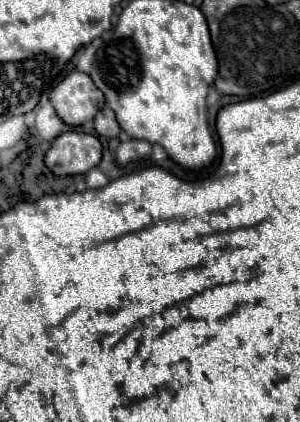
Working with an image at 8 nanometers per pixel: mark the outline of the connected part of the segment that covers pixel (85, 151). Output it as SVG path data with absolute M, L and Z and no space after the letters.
M67 131L45 153L45 165L55 175L79 175L97 167L101 155L103 145L95 135Z

